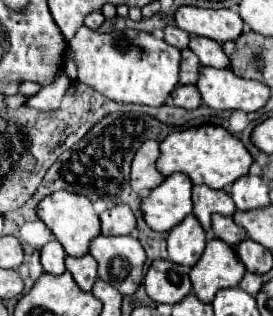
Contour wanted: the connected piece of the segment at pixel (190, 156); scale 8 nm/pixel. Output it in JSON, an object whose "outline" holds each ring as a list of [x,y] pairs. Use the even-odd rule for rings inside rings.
{"outline":[[[199,126],[199,128],[185,128],[179,132],[171,132],[161,144],[161,156],[155,166],[163,176],[171,176],[175,172],[183,172],[191,178],[193,184],[207,184],[209,188],[221,190],[231,186],[237,178],[249,172],[253,162],[251,154],[243,146],[241,140],[231,136],[223,126]]]}

